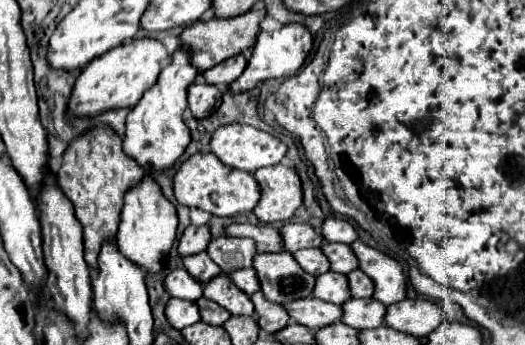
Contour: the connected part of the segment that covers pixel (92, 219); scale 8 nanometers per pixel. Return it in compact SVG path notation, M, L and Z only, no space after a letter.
M94 128L76 138L64 152L62 168L56 174L56 180L64 196L74 204L74 216L84 230L84 258L94 272L98 270L98 254L102 244L116 244L116 232L124 204L122 200L126 192L140 184L142 178L144 170L124 154L122 138L116 136L112 128Z

